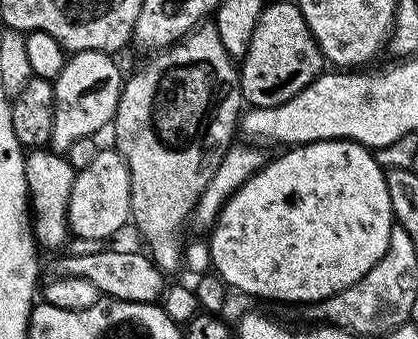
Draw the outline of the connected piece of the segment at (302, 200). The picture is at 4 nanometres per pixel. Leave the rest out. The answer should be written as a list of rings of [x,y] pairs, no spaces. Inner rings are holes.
[[[322,139],[318,143],[302,143],[285,150],[281,159],[265,162],[260,171],[256,171],[226,200],[220,210],[220,216],[211,228],[212,239],[207,240],[211,255],[211,270],[227,284],[233,292],[241,291],[244,295],[253,295],[256,299],[277,299],[280,303],[304,303],[311,305],[326,297],[334,297],[334,293],[342,293],[342,289],[350,289],[354,281],[366,277],[370,269],[386,253],[390,245],[390,233],[394,226],[392,206],[390,205],[390,189],[386,189],[385,168],[376,162],[376,156],[361,143],[347,139]]]

